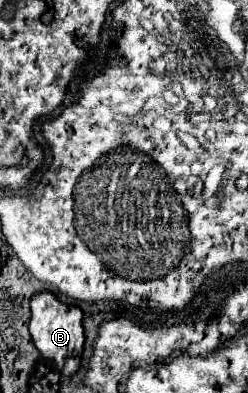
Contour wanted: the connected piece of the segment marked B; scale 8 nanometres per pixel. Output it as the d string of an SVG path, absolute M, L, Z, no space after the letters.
M39 291L31 297L31 321L29 331L33 337L35 347L41 351L45 359L49 359L63 375L73 375L81 363L83 351L83 327L81 327L83 313L75 305L61 303L53 293Z

